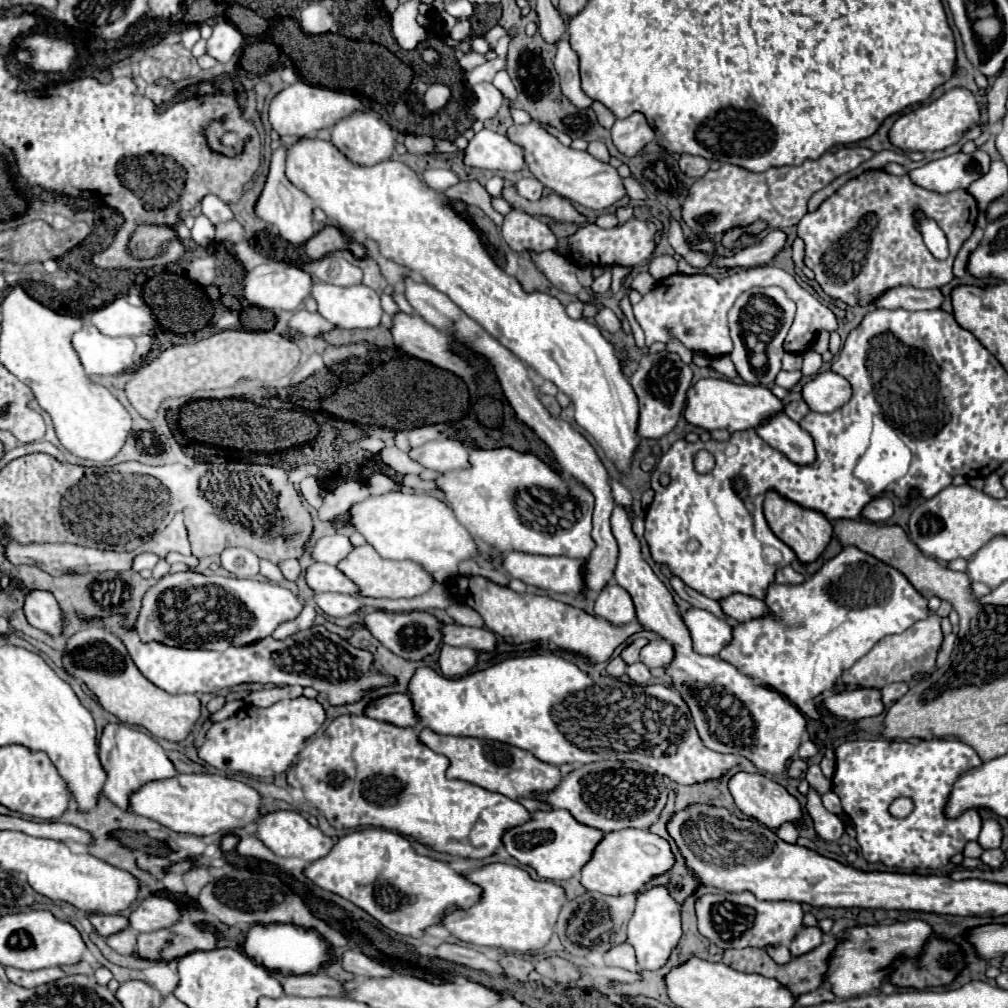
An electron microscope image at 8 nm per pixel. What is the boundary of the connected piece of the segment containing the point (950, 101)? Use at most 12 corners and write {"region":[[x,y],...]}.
{"region":[[967,88],[901,114],[889,140],[903,152],[957,144],[979,124]]}

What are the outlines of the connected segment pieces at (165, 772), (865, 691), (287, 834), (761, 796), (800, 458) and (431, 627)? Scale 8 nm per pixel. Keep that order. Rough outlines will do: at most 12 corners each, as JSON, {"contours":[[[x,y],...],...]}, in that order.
{"contours":[[[107,724],[103,794],[125,808],[141,784],[177,774],[157,740]],[[845,688],[821,704],[839,720],[879,716],[875,688]],[[291,810],[261,814],[253,836],[277,856],[305,862],[333,840]],[[737,772],[737,808],[775,830],[801,818],[799,802],[761,774]],[[785,412],[755,432],[795,464],[815,460],[809,432]],[[427,612],[365,616],[383,646],[421,660],[441,646],[441,622]]]}

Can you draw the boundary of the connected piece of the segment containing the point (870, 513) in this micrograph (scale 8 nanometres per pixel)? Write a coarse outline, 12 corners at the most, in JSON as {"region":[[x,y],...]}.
{"region":[[885,496],[873,498],[861,516],[885,522],[893,514],[893,502]]}

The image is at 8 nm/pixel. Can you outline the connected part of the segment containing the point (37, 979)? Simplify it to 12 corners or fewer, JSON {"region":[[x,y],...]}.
{"region":[[7,968],[11,982],[35,988],[65,976],[61,968]]}

